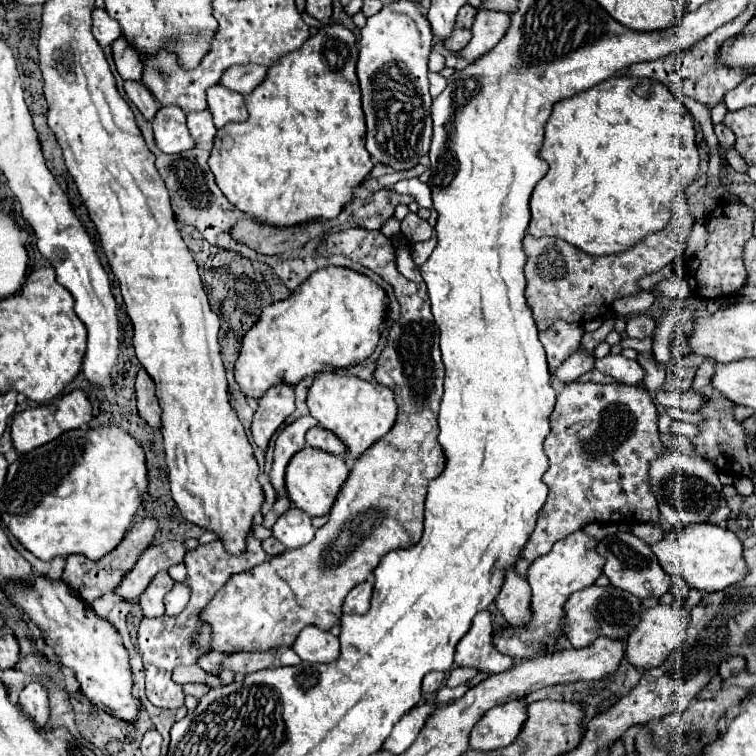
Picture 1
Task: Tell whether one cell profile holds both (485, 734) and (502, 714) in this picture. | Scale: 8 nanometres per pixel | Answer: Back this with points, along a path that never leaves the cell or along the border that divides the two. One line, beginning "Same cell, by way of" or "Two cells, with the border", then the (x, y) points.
Same cell, by way of (481, 726)

